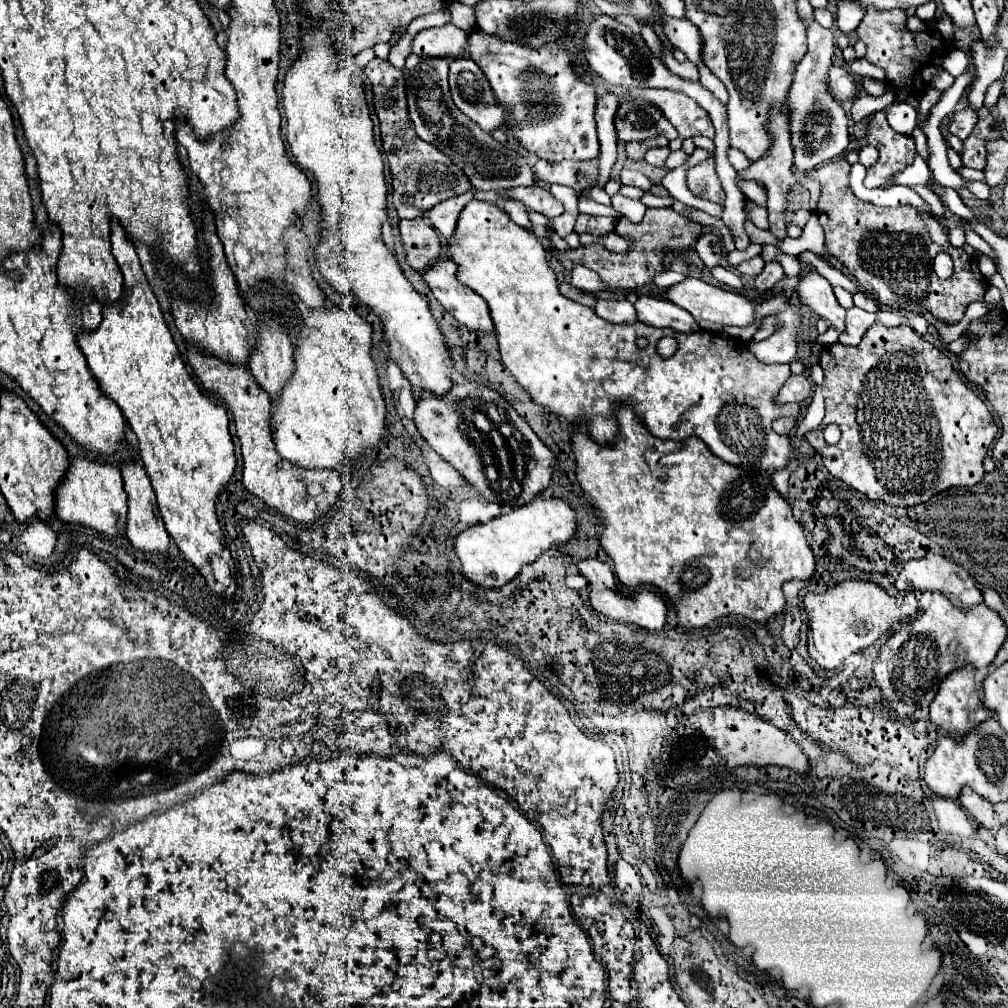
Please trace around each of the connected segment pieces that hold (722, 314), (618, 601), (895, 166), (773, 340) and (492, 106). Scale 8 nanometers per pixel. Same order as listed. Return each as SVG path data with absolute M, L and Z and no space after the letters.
M687 276L683 282L673 284L667 292L663 292L659 296L677 304L679 308L687 310L689 314L693 314L693 318L699 322L699 326L707 332L721 332L727 326L747 326L755 320L755 304L749 298L745 298L743 294L737 294L729 288L713 286L713 284L707 284L697 278Z
M583 560L577 564L579 572L589 580L589 586L591 586L591 606L599 612L599 614L605 614L607 618L613 618L613 620L619 620L619 622L627 622L627 624L635 624L639 628L645 628L645 630L661 630L663 624L665 624L665 618L667 618L667 604L665 600L649 590L647 586L639 588L639 592L635 590L635 598L625 598L621 594L621 586L619 582L615 580L613 576L613 570L609 564L603 564L601 560Z
M877 112L867 130L867 142L879 150L879 162L867 170L865 186L887 186L891 174L903 170L913 162L915 144L911 136L897 134L885 120L883 112Z
M791 304L785 312L777 314L783 326L763 342L751 342L751 354L765 364L789 364L797 354L797 338L803 334L801 316Z
M455 58L451 62L451 68L449 68L449 88L451 88L451 98L453 98L455 106L467 118L471 118L475 124L479 124L481 130L491 132L491 130L501 128L505 124L505 112L503 112L503 108L495 102L491 86L489 86L485 74L481 72L481 68L471 58Z

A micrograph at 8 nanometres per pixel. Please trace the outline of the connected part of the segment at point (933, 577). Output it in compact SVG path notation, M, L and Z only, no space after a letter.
M929 554L921 560L907 562L907 568L911 584L895 584L897 590L941 592L959 608L971 608L983 602L983 594L975 578L945 556Z

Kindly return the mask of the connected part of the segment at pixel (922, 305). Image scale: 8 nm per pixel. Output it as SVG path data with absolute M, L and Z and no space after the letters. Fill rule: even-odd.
M839 158L835 162L829 162L821 168L815 168L813 172L799 172L795 166L791 171L797 178L809 177L813 180L819 180L821 184L821 198L817 204L817 212L825 214L825 216L817 216L819 224L825 230L825 246L827 250L859 280L861 288L873 296L879 304L889 306L889 308L903 308L907 312L913 314L923 314L923 312L931 312L935 318L945 320L947 324L957 324L961 322L967 306L975 300L983 300L985 290L987 290L987 278L981 274L977 258L967 256L963 250L957 250L949 244L949 230L937 220L933 220L933 216L923 214L911 206L899 206L899 208L879 208L873 206L869 202L859 200L851 186L849 186L849 170L851 164L845 158ZM939 252L947 252L953 258L955 270L953 276L947 280L941 280L935 272L933 272L933 260Z

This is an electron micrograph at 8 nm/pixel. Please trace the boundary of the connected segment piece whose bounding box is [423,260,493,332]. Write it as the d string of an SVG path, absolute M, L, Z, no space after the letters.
M451 260L435 262L435 266L425 270L423 280L441 306L457 322L473 330L493 332L493 320L489 316L487 302L455 278L455 264Z

